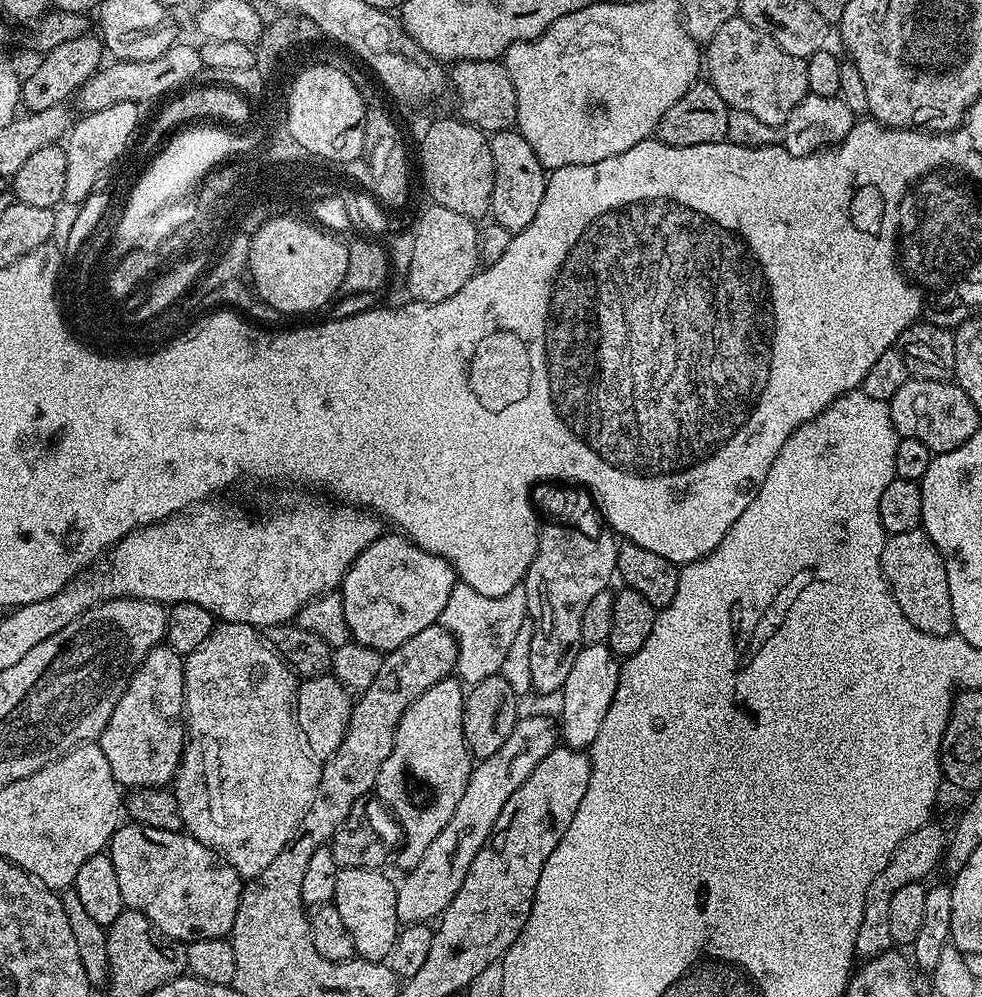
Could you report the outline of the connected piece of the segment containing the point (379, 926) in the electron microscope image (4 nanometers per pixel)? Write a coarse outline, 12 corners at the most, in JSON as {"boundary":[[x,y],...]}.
{"boundary":[[341,868],[336,905],[356,956],[387,961],[402,927],[397,885]]}

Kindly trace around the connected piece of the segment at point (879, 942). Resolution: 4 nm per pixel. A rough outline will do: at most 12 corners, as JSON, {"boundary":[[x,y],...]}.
{"boundary":[[936,822],[906,834],[870,882],[856,956],[893,947],[890,898],[927,881],[946,832]]}

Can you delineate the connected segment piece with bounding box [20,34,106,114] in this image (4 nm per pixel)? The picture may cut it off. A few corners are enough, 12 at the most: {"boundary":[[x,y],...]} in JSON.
{"boundary":[[99,35],[43,53],[20,99],[39,114],[75,97],[105,63]]}

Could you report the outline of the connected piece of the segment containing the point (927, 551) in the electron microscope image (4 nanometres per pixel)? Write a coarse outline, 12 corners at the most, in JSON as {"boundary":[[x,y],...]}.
{"boundary":[[920,528],[894,532],[884,581],[915,628],[953,631],[946,566]]}

